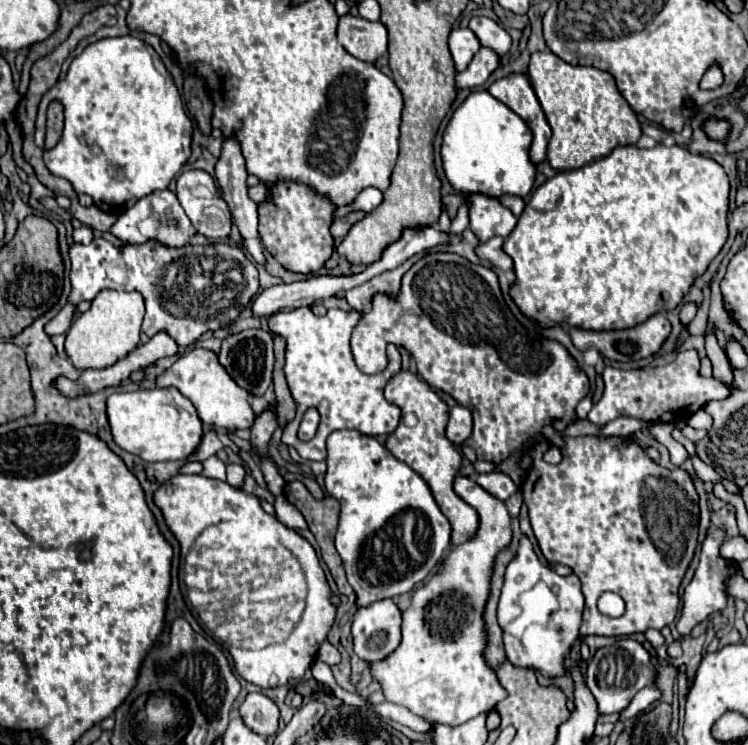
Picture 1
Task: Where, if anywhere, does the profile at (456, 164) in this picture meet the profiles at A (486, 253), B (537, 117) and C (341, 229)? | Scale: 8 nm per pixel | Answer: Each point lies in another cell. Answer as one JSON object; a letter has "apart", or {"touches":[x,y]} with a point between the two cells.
{"A":"apart","B":{"touches":[522,119]},"C":"apart"}

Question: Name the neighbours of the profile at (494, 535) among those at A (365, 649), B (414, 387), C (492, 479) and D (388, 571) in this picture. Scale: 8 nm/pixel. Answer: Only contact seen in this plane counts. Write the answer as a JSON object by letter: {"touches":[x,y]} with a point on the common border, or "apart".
{"A":{"touches":[397,645]},"B":{"touches":[470,507]},"C":{"touches":[487,491]},"D":{"touches":[446,554]}}

